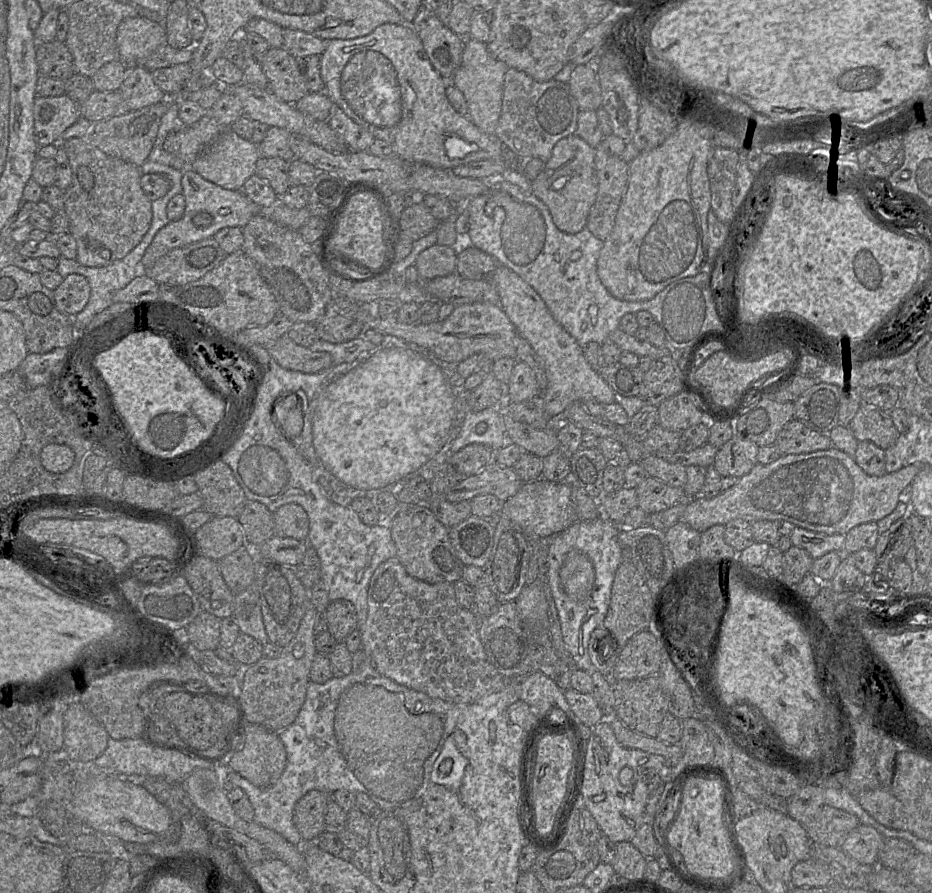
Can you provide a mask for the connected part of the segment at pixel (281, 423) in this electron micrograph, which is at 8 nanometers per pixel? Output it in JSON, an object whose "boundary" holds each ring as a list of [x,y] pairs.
{"boundary":[[[296,393],[279,398],[273,408],[273,421],[290,440],[298,437],[304,426],[302,403]]]}

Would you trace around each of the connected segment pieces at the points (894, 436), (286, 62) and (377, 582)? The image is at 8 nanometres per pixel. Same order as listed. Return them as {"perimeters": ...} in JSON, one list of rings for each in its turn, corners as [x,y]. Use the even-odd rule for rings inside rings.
{"perimeters":[[[[863,403],[851,420],[849,428],[858,441],[871,441],[883,450],[893,446],[900,435],[890,412]]],[[[269,48],[263,53],[262,68],[268,79],[268,90],[282,101],[294,105],[309,93],[305,77],[298,65],[298,59],[293,57],[283,48]]],[[[395,556],[382,562],[368,587],[368,616],[360,628],[361,649],[373,667],[396,683],[455,704],[472,704],[482,697],[499,692],[506,680],[488,661],[479,639],[479,618],[457,602],[453,584],[429,584],[410,576]]]]}

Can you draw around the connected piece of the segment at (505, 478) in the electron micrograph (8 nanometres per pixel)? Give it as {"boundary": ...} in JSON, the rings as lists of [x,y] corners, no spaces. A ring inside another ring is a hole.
{"boundary":[[[492,461],[478,473],[458,482],[446,494],[446,500],[452,503],[470,501],[478,495],[491,494],[502,503],[514,496],[523,482],[512,468]]]}

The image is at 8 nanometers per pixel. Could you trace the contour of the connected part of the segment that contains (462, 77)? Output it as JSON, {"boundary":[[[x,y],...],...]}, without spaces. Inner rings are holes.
{"boundary":[[[465,37],[461,64],[449,83],[455,85],[465,96],[469,119],[483,132],[494,135],[502,109],[504,78],[508,66],[496,59],[487,43]]]}

